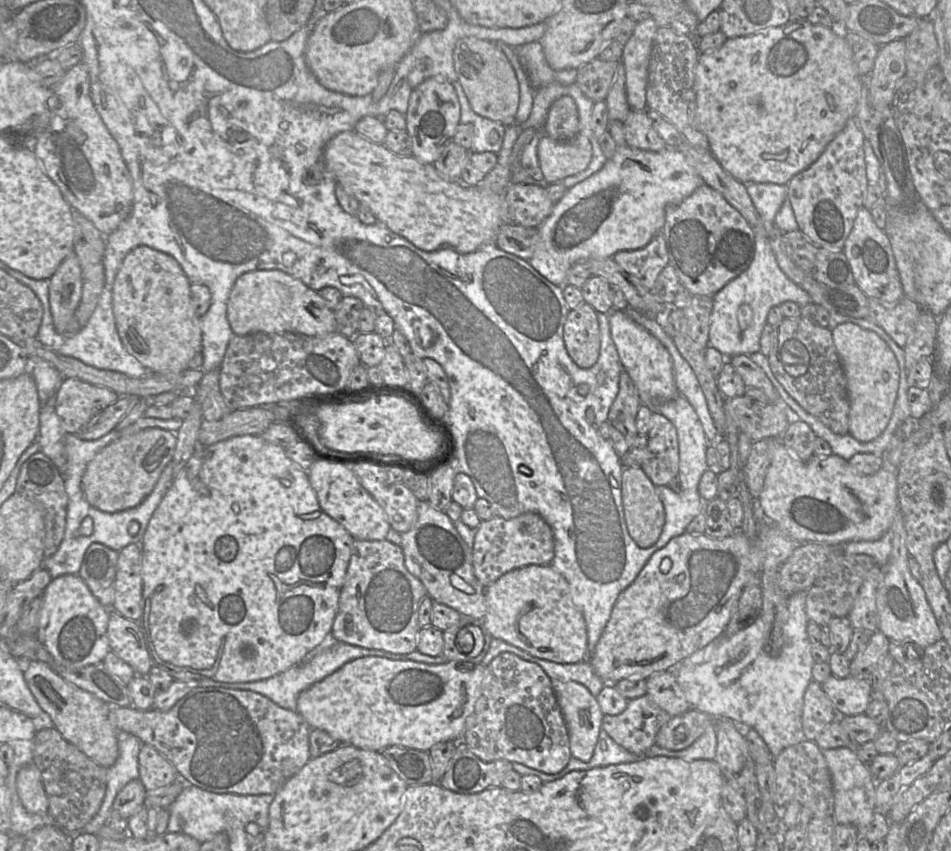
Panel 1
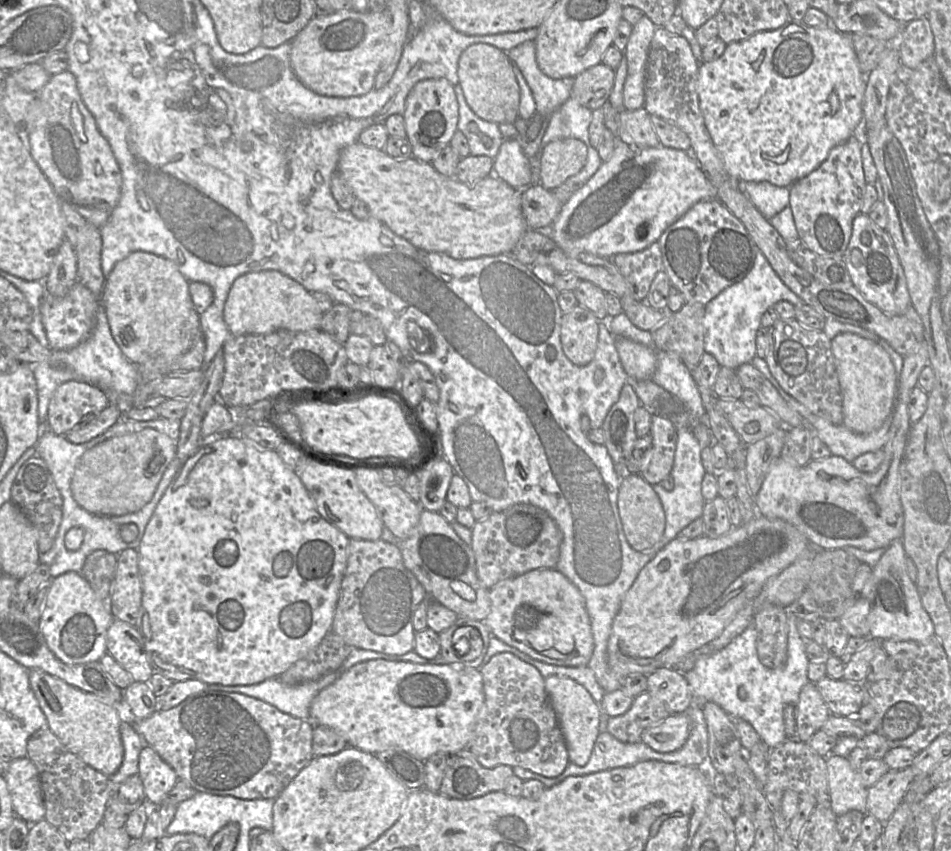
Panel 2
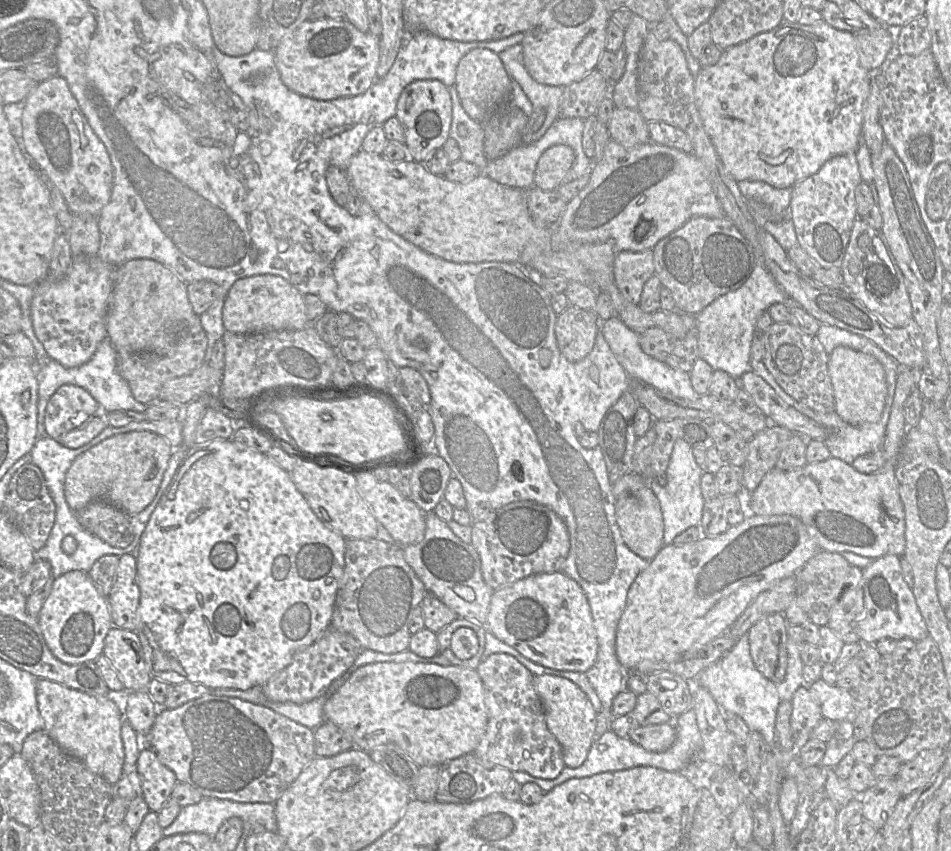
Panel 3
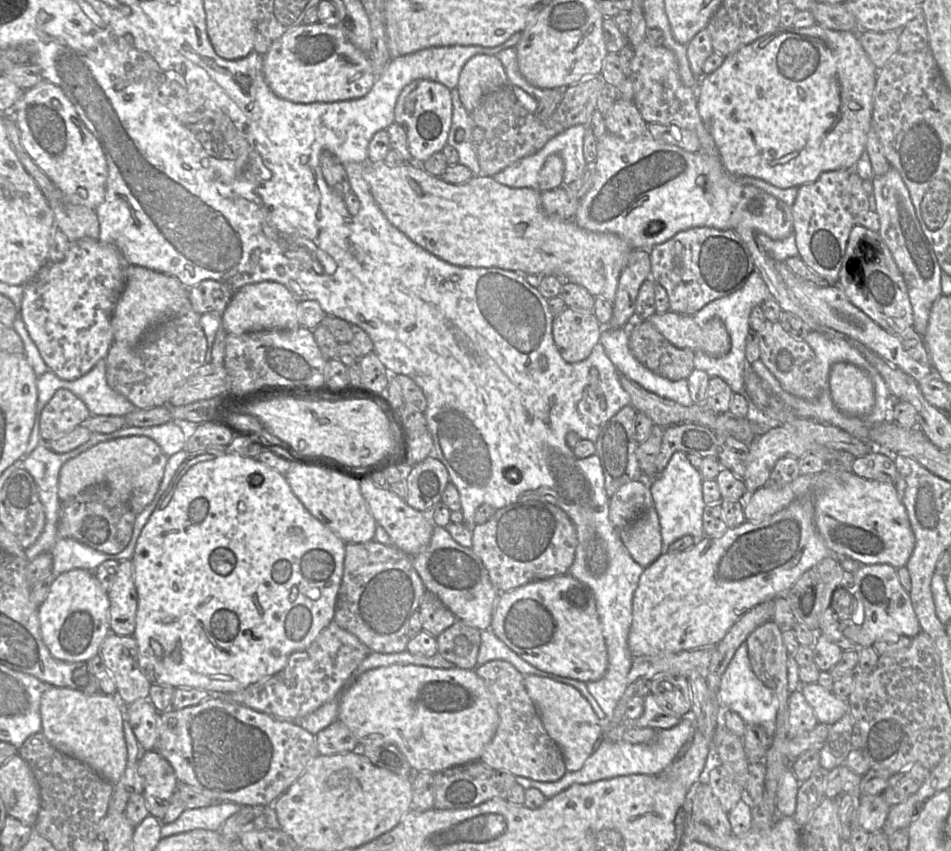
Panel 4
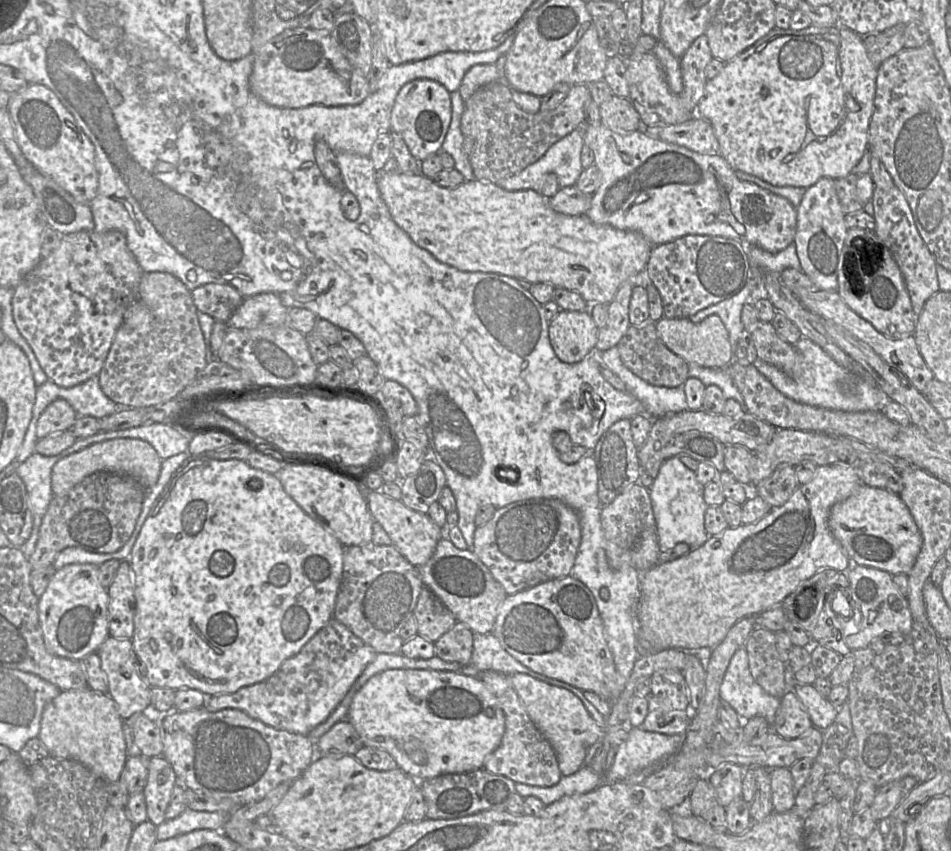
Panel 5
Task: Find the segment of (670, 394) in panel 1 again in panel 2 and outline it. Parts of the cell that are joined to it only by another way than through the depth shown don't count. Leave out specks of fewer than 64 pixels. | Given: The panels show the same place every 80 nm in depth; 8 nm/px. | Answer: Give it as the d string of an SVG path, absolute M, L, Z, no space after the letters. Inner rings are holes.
M621 336L615 337L615 346L630 380L651 380L657 367L655 348Z

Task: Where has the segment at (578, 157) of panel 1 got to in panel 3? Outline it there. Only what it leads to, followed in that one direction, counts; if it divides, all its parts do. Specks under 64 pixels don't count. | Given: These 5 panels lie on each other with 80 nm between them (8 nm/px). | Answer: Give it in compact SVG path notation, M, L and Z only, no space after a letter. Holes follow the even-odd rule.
M554 145L540 157L535 172L534 186L544 190L556 190L573 167L575 154L567 145Z

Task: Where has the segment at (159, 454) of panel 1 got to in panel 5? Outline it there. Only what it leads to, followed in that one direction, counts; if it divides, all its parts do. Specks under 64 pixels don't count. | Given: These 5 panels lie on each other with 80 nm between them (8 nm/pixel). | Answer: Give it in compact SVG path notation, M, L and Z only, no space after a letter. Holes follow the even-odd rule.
M115 438L94 443L54 464L51 473L53 496L65 494L85 477L95 472L110 472L130 476L146 491L156 484L162 461L153 446L141 439Z

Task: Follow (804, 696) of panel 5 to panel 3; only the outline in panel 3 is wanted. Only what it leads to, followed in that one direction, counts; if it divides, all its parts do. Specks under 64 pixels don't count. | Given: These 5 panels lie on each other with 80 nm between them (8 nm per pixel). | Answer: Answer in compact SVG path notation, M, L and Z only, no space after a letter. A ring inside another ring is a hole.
M823 679L808 686L821 707L824 718L842 721L853 715L854 705L851 691L842 689L837 685L830 685Z

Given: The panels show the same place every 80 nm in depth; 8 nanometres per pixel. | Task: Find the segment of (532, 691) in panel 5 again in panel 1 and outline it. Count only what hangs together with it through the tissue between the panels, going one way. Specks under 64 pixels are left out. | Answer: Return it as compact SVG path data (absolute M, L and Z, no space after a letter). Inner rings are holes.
M553 679L552 686L568 729L571 755L587 762L593 756L604 716L597 698L576 681Z

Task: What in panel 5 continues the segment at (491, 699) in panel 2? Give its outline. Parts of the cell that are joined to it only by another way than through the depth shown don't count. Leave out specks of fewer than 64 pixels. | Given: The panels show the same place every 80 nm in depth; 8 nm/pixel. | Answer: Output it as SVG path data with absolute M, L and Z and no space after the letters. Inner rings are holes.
M484 671L480 673L479 678L496 697L505 716L505 732L502 741L486 757L483 767L488 772L505 776L515 783L540 787L550 787L557 784L561 780L562 774L556 753L527 714L513 687L510 675L496 671Z

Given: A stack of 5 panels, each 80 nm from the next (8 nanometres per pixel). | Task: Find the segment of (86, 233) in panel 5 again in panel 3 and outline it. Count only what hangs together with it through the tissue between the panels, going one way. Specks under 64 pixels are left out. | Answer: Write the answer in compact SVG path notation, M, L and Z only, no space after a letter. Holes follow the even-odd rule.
M74 256L66 274L60 278L44 278L34 285L30 313L34 333L48 357L64 367L86 363L107 337L106 317L112 292L112 274L116 267L105 264L99 257Z

